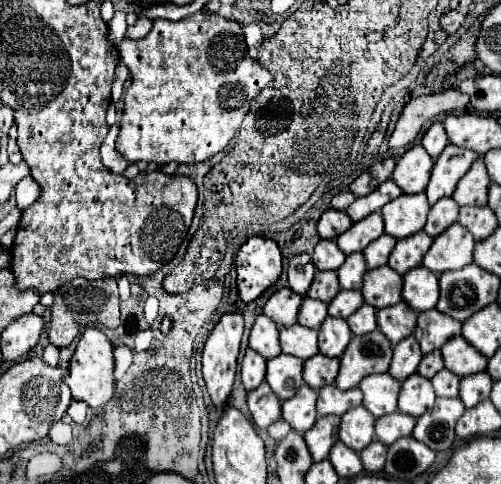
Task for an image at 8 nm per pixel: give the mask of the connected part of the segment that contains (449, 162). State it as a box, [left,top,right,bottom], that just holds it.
[427,144,477,206]

